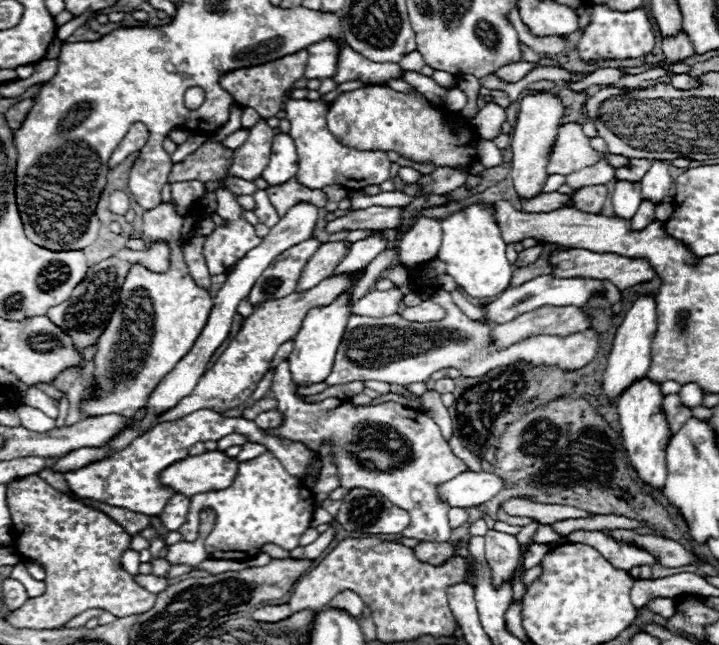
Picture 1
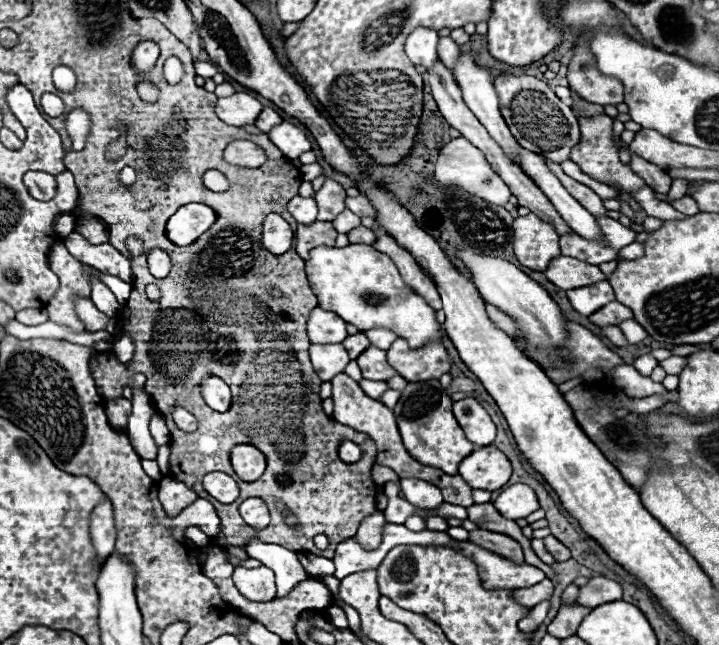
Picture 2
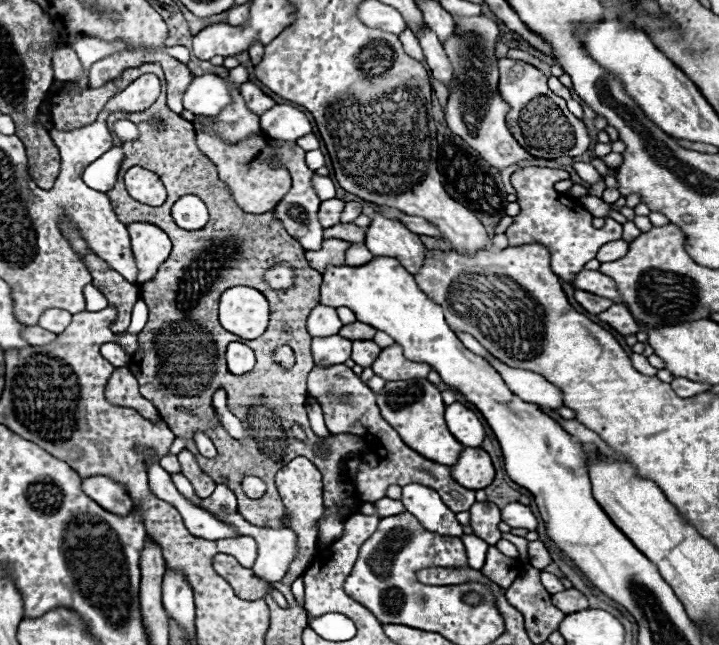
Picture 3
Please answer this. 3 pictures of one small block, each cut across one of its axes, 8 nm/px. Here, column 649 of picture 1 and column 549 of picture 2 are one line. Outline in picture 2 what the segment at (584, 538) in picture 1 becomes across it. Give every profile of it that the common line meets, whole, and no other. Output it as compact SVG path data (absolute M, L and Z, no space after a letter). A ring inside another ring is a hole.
M532 538L531 546L533 552L536 552L536 556L538 556L542 562L546 562L546 564L554 564L554 562L556 562L556 560L554 560L554 556L546 550L542 539Z

